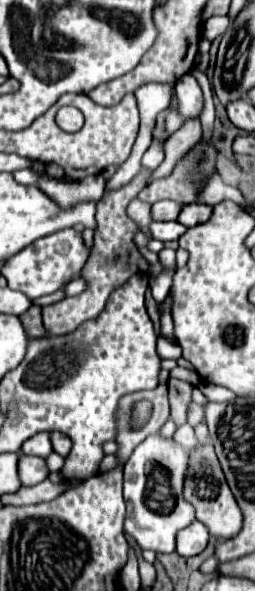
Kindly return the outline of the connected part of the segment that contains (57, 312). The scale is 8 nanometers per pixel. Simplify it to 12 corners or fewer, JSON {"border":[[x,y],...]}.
{"border":[[141,170],[97,202],[97,234],[79,296],[43,308],[49,336],[99,316],[113,290],[149,262],[125,212]]}

